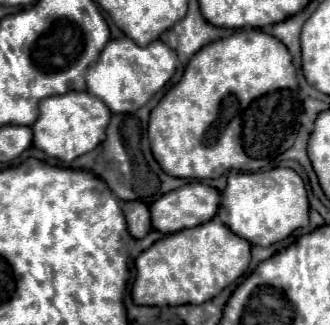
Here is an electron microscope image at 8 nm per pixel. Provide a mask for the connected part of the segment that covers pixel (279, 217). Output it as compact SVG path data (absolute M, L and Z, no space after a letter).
M274 167L257 172L230 172L217 215L238 237L244 237L252 245L270 247L284 241L294 229L306 227L309 211L308 195L300 175L291 168Z

